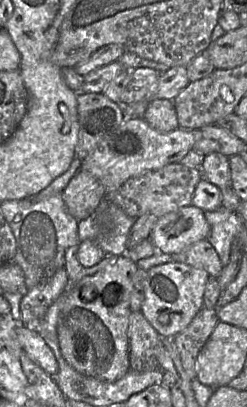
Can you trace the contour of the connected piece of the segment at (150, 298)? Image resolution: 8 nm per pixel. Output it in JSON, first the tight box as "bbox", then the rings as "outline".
{"bbox":[141,261,210,337],"outline":[[[176,261],[156,265],[147,272],[141,311],[161,335],[174,337],[190,324],[204,306],[203,295],[210,275],[203,269]]]}

